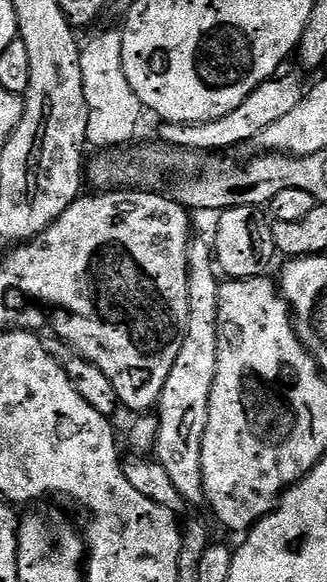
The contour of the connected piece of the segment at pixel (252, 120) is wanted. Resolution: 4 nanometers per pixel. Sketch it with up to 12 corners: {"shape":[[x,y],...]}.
{"shape":[[283,66],[220,120],[162,122],[175,150],[230,150],[288,116],[303,75]]}

